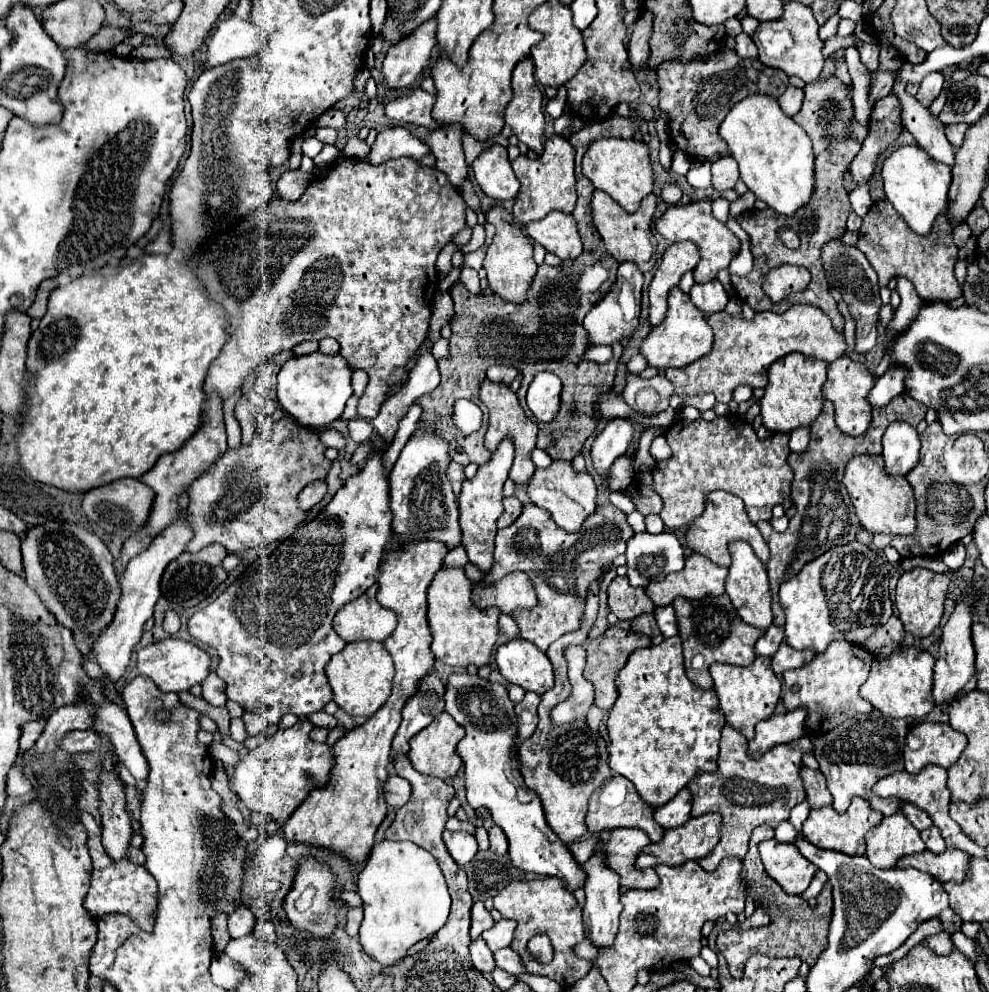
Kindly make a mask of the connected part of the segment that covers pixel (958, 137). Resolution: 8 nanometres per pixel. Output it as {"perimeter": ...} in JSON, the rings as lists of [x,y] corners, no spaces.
{"perimeter":[[[966,123],[956,124],[956,126],[946,126],[946,138],[950,140],[950,144],[954,148],[958,148],[962,144],[962,138],[964,138],[964,132],[968,130],[970,126]]]}

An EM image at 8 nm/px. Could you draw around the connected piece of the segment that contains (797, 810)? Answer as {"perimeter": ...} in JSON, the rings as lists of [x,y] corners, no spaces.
{"perimeter":[[[806,800],[800,802],[800,804],[796,804],[796,806],[792,808],[792,812],[790,812],[790,822],[796,826],[798,832],[802,830],[802,822],[808,818],[808,814],[810,814],[810,806],[808,806]]]}

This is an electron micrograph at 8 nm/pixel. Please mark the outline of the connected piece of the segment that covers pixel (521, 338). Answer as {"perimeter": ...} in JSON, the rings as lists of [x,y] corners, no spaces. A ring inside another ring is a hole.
{"perimeter":[[[564,260],[560,266],[546,266],[542,264],[532,280],[532,286],[528,290],[528,298],[522,302],[522,304],[514,304],[514,302],[508,302],[504,298],[500,298],[498,294],[472,294],[464,284],[460,282],[454,282],[452,284],[452,300],[454,300],[454,316],[450,320],[450,328],[452,328],[452,336],[448,340],[448,348],[450,348],[450,354],[452,358],[446,360],[446,358],[440,358],[438,360],[438,368],[440,368],[440,376],[442,376],[442,382],[436,390],[432,390],[430,394],[424,394],[416,400],[416,404],[420,404],[424,413],[419,419],[419,423],[428,423],[436,426],[437,435],[444,438],[451,445],[449,454],[450,460],[462,464],[462,466],[468,466],[470,462],[474,464],[484,464],[488,458],[490,458],[490,452],[484,448],[484,436],[488,427],[488,409],[478,398],[478,390],[480,390],[480,382],[484,380],[484,374],[488,370],[488,366],[492,364],[506,364],[506,366],[514,366],[522,372],[524,380],[522,380],[522,386],[520,386],[520,404],[526,408],[526,390],[532,382],[532,378],[540,372],[540,370],[548,370],[548,372],[554,372],[560,376],[562,380],[562,422],[550,422],[550,424],[542,424],[538,422],[538,442],[536,446],[546,450],[554,460],[572,460],[576,454],[580,454],[586,438],[594,432],[596,424],[598,424],[598,412],[596,412],[596,404],[600,402],[598,396],[606,394],[610,388],[612,388],[612,382],[614,382],[614,374],[616,374],[616,366],[618,366],[618,358],[622,354],[622,346],[620,344],[612,344],[612,358],[606,362],[606,364],[598,364],[598,362],[592,362],[592,360],[584,360],[584,352],[586,348],[590,346],[588,342],[588,332],[584,330],[582,322],[584,322],[584,316],[604,298],[604,294],[610,290],[610,286],[614,284],[614,268],[616,266],[608,266],[608,270],[612,268],[612,278],[600,288],[596,290],[594,294],[580,294],[578,292],[578,278],[580,278],[580,266],[578,266],[578,260]],[[460,398],[466,398],[466,400],[472,400],[472,402],[478,402],[480,410],[483,412],[482,427],[476,434],[470,434],[463,438],[460,433],[455,433],[455,426],[451,419],[439,419],[439,411],[445,412],[445,410],[439,410],[439,406],[454,406],[456,400]]]}

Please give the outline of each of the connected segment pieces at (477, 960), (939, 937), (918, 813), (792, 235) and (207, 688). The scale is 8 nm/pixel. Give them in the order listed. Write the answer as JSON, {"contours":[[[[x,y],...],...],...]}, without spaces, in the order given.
{"contours":[[[[476,938],[470,942],[470,956],[472,956],[472,964],[478,972],[492,972],[494,970],[494,956],[488,950],[484,938]]],[[[942,931],[925,939],[929,948],[940,955],[946,955],[955,950],[956,947],[952,941],[951,935]]],[[[902,802],[902,812],[908,816],[908,820],[918,828],[918,830],[926,830],[932,826],[932,820],[928,818],[928,814],[924,814],[924,810],[912,806],[910,802]]],[[[782,228],[778,230],[778,238],[788,246],[788,248],[798,248],[800,246],[800,238],[792,228]]],[[[210,672],[208,678],[202,682],[202,696],[206,702],[212,706],[224,706],[226,704],[226,694],[224,694],[224,680],[218,678],[216,672]]]]}

